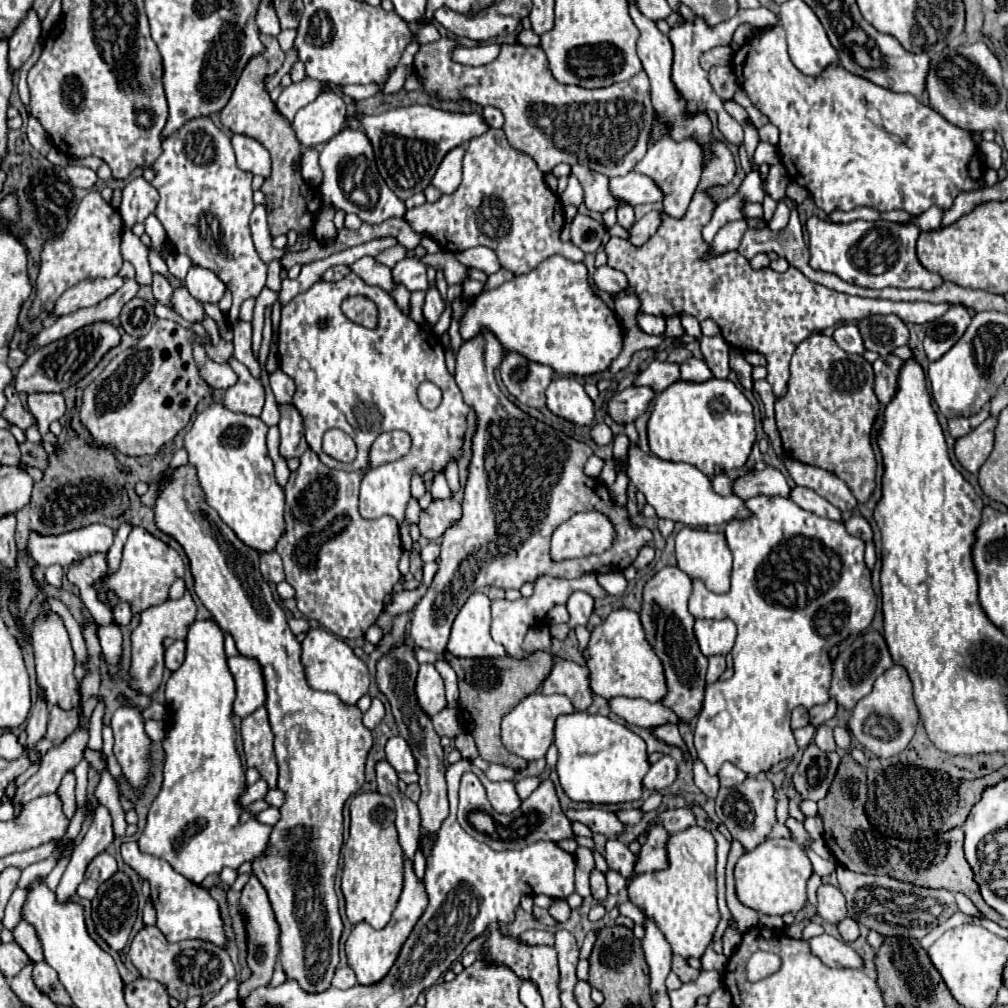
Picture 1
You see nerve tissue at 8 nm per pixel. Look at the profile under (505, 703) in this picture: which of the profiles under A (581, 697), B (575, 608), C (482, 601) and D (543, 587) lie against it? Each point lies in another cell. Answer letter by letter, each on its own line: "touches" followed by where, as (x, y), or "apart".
A: touches (548, 673)
B: apart
C: touches (474, 657)
D: touches (515, 657)

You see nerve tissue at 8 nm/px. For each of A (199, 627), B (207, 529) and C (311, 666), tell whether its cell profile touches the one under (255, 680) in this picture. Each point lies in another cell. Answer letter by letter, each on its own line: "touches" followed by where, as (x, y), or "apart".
A: touches (234, 684)
B: touches (261, 673)
C: apart

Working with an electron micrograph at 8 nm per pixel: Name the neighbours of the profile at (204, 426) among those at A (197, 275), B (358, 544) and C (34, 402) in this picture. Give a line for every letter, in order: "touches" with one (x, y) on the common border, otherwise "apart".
A: apart
B: touches (283, 519)
C: apart

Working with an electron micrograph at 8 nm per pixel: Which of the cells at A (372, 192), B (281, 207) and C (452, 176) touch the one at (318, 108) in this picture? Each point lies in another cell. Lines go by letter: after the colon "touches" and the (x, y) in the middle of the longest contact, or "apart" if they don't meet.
A: touches (332, 137)
B: touches (296, 135)
C: apart

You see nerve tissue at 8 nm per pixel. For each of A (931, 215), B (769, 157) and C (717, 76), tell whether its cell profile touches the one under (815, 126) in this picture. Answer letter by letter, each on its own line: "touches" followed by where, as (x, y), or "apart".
A: touches (929, 208)
B: touches (779, 153)
C: touches (736, 76)

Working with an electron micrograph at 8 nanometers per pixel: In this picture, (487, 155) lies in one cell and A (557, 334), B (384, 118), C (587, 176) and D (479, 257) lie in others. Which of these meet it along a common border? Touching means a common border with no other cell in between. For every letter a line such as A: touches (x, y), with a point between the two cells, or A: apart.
A: touches (547, 258)
B: touches (477, 136)
C: apart
D: touches (484, 246)

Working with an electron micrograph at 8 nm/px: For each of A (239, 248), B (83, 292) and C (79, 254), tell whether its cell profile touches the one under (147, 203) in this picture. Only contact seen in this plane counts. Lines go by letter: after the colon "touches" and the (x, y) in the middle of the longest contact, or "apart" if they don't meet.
A: touches (158, 195)
B: apart
C: touches (120, 218)

